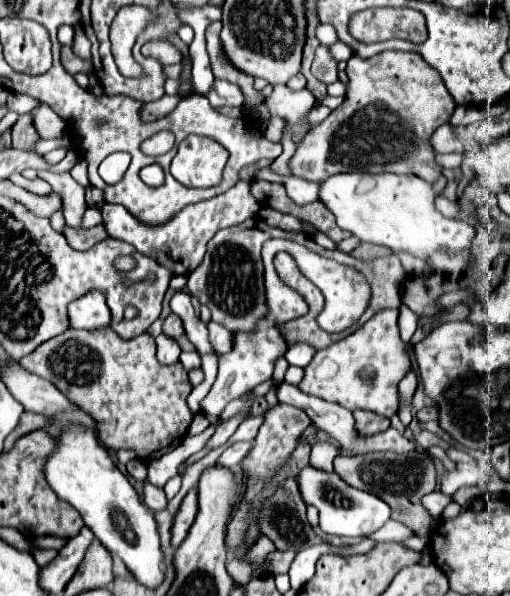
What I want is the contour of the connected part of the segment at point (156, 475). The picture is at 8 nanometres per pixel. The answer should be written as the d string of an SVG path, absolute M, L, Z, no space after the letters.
M210 425L204 433L196 435L196 437L186 437L174 451L162 455L158 461L150 461L148 463L148 481L154 483L156 487L164 487L164 483L172 477L178 475L178 467L194 453L198 453L200 449L204 449L206 441L210 439L210 435L214 433L216 425Z

